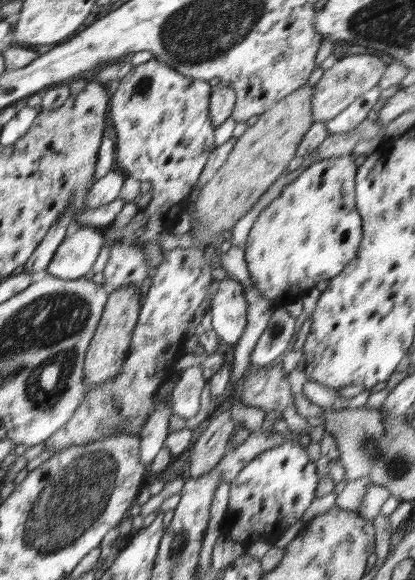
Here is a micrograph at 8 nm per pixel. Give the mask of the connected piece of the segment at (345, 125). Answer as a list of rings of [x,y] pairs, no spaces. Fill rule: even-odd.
[[[379,85],[374,86],[369,92],[356,98],[352,104],[342,111],[339,115],[326,122],[327,132],[331,134],[343,134],[355,128],[360,122],[367,119],[367,116],[373,106],[379,99],[382,91]]]

